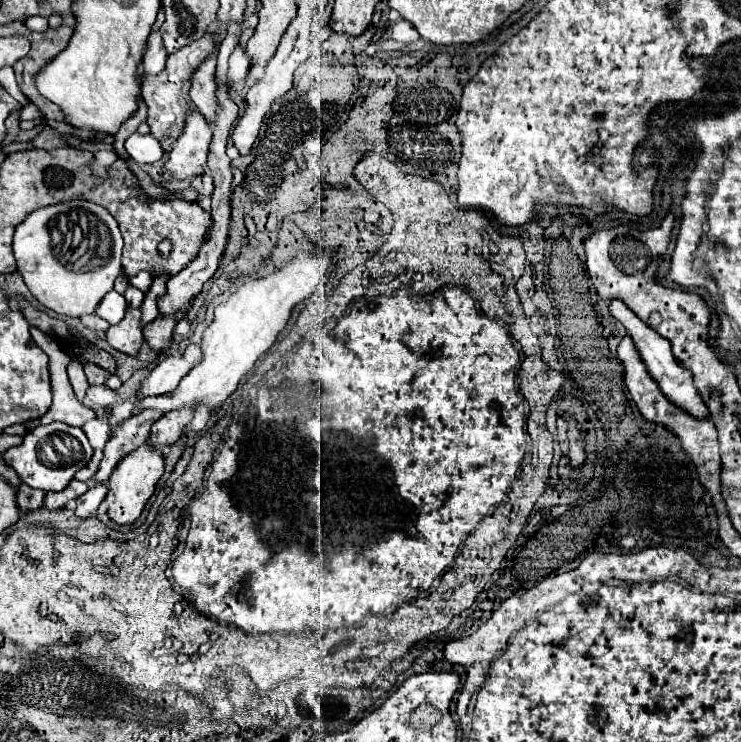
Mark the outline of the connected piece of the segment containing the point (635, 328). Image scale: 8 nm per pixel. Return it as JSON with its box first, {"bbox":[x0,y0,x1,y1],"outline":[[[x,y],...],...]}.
{"bbox":[609,300,709,418],"outline":[[[615,300],[613,304],[609,302],[609,310],[611,310],[611,314],[627,328],[629,336],[633,338],[635,346],[637,346],[639,352],[641,352],[641,358],[643,358],[643,362],[645,362],[649,374],[655,378],[655,382],[657,382],[659,388],[665,392],[665,396],[667,396],[675,406],[687,410],[691,416],[695,416],[695,418],[707,418],[709,412],[707,412],[705,404],[701,402],[701,398],[699,398],[699,394],[697,394],[697,390],[695,390],[695,386],[693,386],[693,376],[689,374],[687,368],[683,368],[679,362],[675,362],[675,358],[673,358],[673,354],[671,354],[671,344],[669,344],[665,338],[661,338],[651,326],[645,326],[645,322],[641,322],[623,302],[619,302],[619,300]]]}

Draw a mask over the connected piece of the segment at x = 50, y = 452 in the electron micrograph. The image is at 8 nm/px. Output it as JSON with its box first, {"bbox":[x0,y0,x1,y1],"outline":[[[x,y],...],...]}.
{"bbox":[3,422,93,492],"outline":[[[53,422],[29,430],[19,446],[13,446],[5,452],[3,460],[19,474],[21,482],[29,484],[31,488],[41,488],[49,492],[49,490],[65,490],[73,474],[81,470],[81,466],[85,466],[91,456],[93,448],[89,446],[87,436],[81,428],[73,428],[63,422]]]}

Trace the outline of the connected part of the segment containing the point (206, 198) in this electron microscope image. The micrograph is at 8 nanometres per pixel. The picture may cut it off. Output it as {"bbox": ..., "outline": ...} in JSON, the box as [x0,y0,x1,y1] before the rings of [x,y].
{"bbox":[191,172,213,210],"outline":[[[205,172],[205,174],[201,174],[201,176],[195,176],[195,178],[191,180],[191,184],[193,184],[195,190],[201,192],[199,204],[201,204],[205,210],[209,210],[209,204],[211,204],[211,192],[213,192],[213,178],[211,178],[211,174]]]}

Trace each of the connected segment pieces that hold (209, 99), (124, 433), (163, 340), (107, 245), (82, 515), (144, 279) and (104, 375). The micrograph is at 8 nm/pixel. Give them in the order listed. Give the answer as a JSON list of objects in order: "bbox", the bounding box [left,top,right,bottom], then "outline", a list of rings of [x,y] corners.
[{"bbox":[191,36,225,122],"outline":[[[217,36],[217,46],[215,52],[203,60],[203,64],[195,70],[193,78],[191,78],[191,100],[193,104],[201,110],[201,114],[205,114],[205,118],[209,122],[213,122],[215,118],[215,110],[217,110],[217,102],[215,102],[215,66],[217,66],[217,50],[219,44],[225,36]]]},{"bbox":[91,410,163,484],"outline":[[[143,410],[141,414],[131,416],[129,420],[125,420],[123,424],[119,424],[115,428],[115,434],[111,436],[111,440],[105,444],[103,450],[103,460],[99,464],[97,474],[91,478],[91,484],[103,484],[109,480],[109,476],[113,474],[115,466],[131,452],[135,452],[139,446],[143,446],[149,438],[151,426],[163,416],[163,410]]]},{"bbox":[143,316,177,352],"outline":[[[159,316],[155,322],[147,324],[143,332],[145,340],[159,352],[163,352],[169,344],[171,344],[171,336],[173,336],[173,328],[177,324],[175,316]]]},{"bbox":[13,200,123,318],"outline":[[[87,200],[35,210],[17,226],[13,238],[17,272],[21,272],[31,294],[47,310],[67,318],[93,314],[103,296],[113,290],[113,282],[121,274],[121,248],[123,238],[117,220],[103,206]]]},{"bbox":[75,486,107,520],"outline":[[[91,486],[81,498],[77,498],[77,508],[75,508],[75,516],[79,520],[85,520],[89,516],[93,516],[99,508],[99,504],[103,502],[107,494],[107,486]]]},{"bbox":[131,274,153,292],"outline":[[[135,274],[135,276],[131,278],[131,286],[139,288],[141,292],[149,292],[151,284],[153,284],[153,278],[151,278],[149,274]]]},{"bbox":[85,364,111,386],"outline":[[[85,364],[85,376],[87,376],[87,382],[91,386],[101,386],[111,374],[107,370],[101,370],[99,366],[95,364]]]}]

